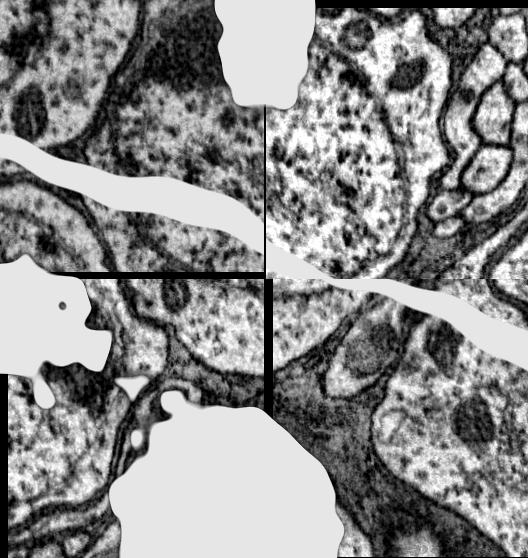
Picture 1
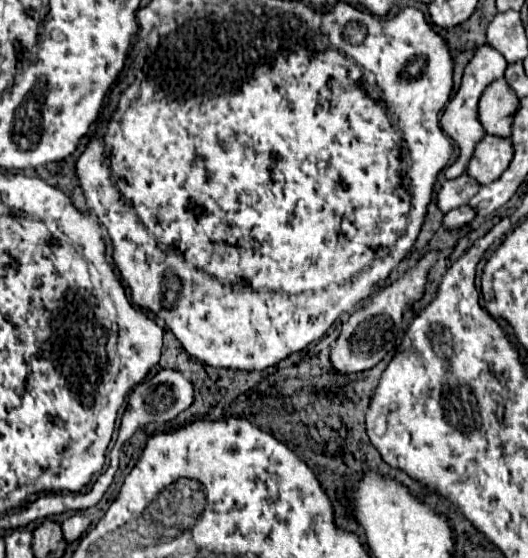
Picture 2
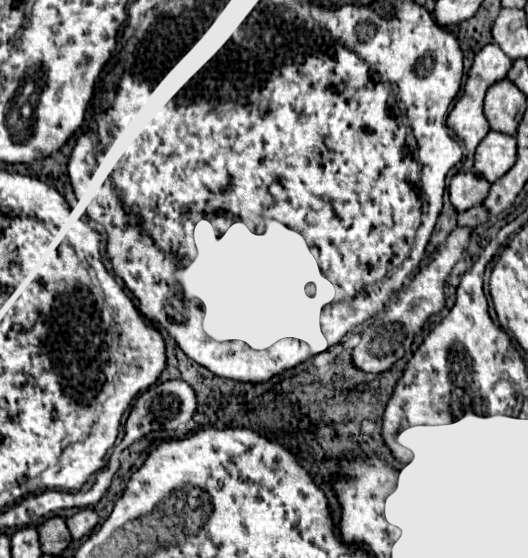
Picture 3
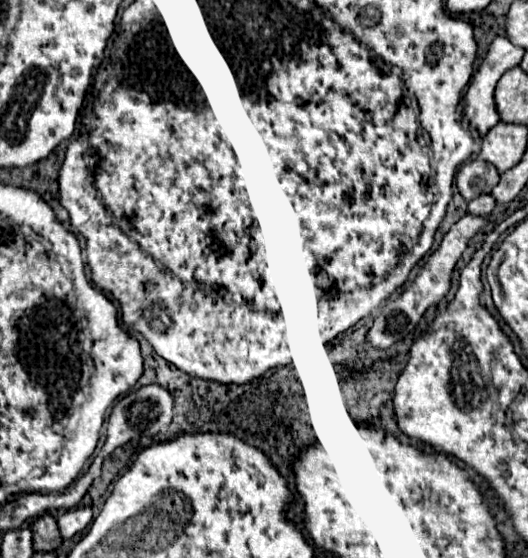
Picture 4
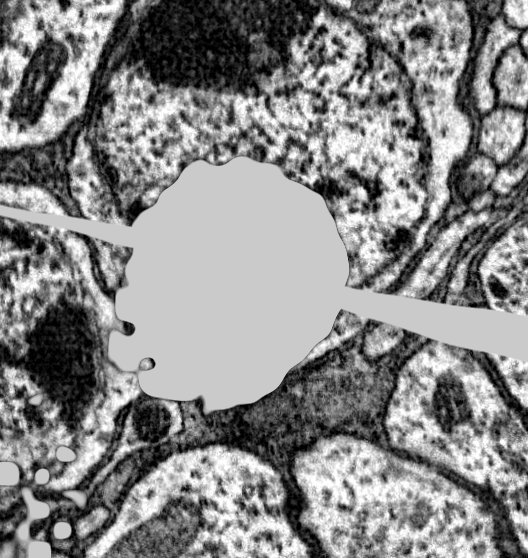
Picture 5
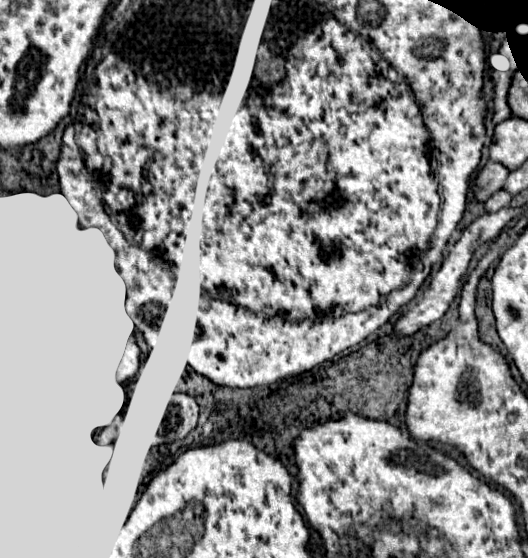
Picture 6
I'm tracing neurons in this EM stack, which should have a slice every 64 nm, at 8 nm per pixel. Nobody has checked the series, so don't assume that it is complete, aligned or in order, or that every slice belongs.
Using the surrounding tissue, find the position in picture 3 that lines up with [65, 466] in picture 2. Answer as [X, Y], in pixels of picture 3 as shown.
[67, 467]

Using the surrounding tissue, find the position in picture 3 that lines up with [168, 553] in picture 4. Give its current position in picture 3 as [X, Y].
[184, 551]

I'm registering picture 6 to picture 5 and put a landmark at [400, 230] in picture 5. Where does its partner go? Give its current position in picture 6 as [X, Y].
[410, 241]

